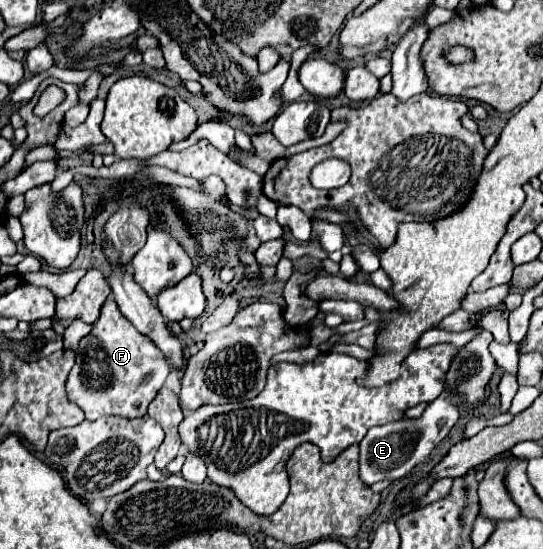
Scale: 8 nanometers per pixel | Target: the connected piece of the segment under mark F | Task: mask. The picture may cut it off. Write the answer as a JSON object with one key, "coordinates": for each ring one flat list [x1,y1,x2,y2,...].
{"coordinates":[[113,299,105,301,99,319,91,333,79,341,75,355,75,367,67,377,65,391,69,401,75,403,89,421,105,415,119,415,125,419,143,417,169,375,169,365,159,347,129,323]]}

